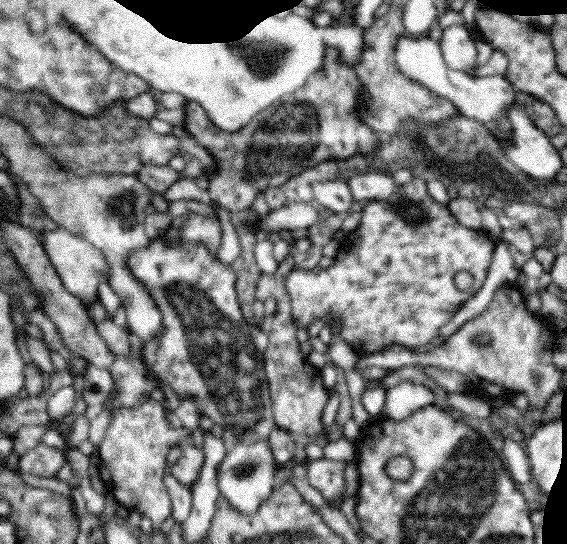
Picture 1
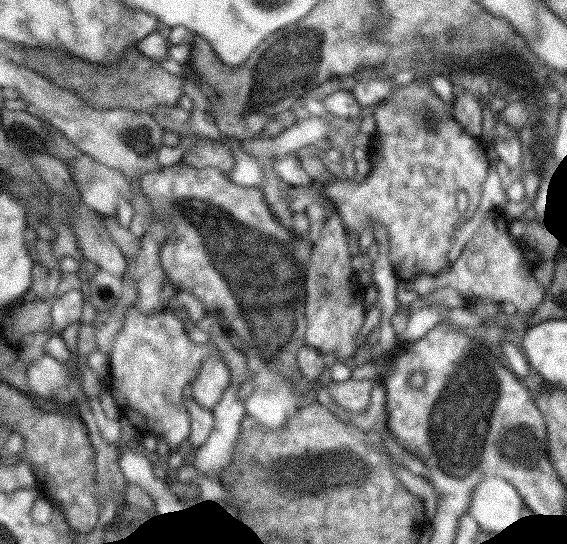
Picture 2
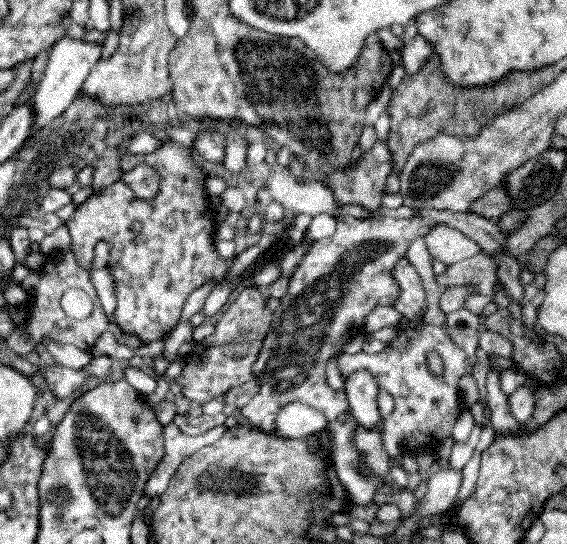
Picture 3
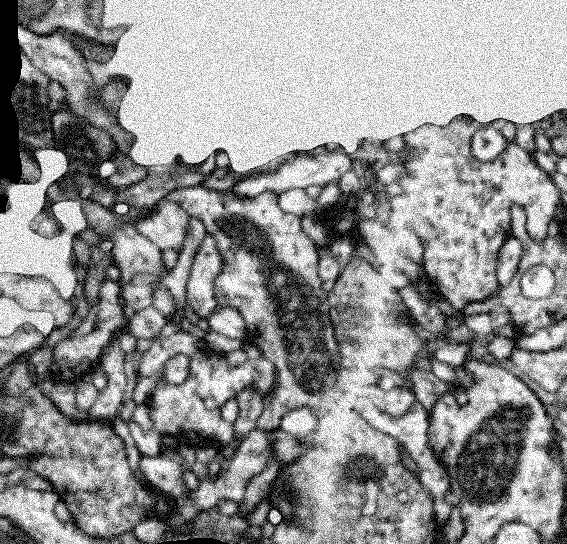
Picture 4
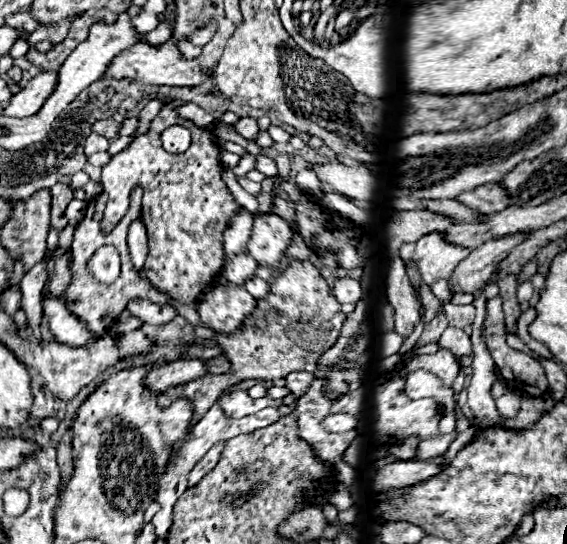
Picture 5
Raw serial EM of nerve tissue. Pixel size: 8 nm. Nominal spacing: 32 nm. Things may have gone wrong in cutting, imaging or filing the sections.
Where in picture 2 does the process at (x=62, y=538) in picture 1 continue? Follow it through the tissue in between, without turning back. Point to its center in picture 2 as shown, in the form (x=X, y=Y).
(x=66, y=466)

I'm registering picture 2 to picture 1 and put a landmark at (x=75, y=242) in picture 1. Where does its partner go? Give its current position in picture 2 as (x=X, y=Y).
(x=95, y=164)

